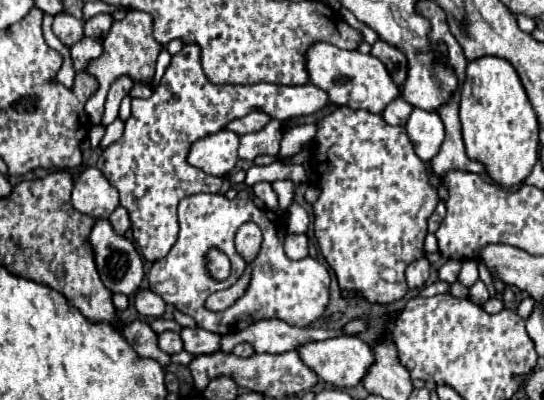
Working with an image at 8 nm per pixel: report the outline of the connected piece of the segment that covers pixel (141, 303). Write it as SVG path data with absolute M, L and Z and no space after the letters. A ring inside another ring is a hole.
M150 289L138 291L134 305L136 305L140 315L148 315L148 317L162 317L164 311L166 311L166 303L162 301L162 297L152 293Z

